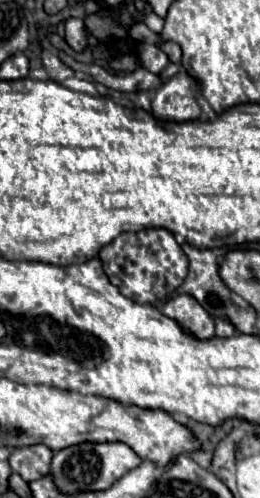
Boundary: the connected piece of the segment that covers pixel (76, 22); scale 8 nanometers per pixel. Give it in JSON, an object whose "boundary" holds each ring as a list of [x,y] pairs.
{"boundary":[[[69,18],[65,22],[65,40],[75,52],[83,52],[87,48],[87,38],[85,38],[85,26],[83,20],[79,18]]]}

